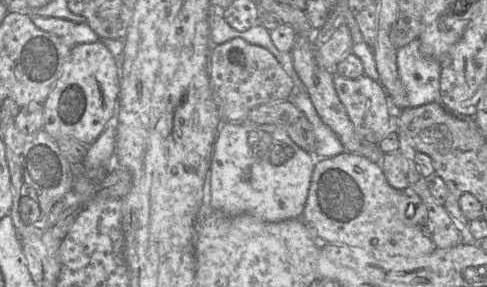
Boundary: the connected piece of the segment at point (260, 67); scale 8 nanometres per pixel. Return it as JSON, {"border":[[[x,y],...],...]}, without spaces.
{"border":[[[234,38],[214,45],[210,55],[212,89],[221,98],[218,106],[226,121],[244,124],[249,112],[260,105],[287,100],[294,93],[294,82],[277,59],[265,48]]]}

